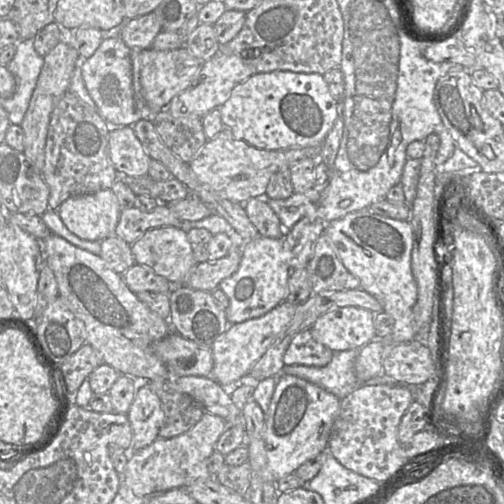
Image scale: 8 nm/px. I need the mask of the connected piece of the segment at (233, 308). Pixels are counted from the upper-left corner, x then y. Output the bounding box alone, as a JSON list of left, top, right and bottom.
[218,236,291,324]

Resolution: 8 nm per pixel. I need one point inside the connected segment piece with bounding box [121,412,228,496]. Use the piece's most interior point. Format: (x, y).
(168, 463)

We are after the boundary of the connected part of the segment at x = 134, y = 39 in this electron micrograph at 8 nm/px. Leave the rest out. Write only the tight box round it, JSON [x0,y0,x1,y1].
[120,12,162,50]

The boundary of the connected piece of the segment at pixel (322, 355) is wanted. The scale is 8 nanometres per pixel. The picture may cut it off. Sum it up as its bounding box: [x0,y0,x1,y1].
[283,329,333,367]

